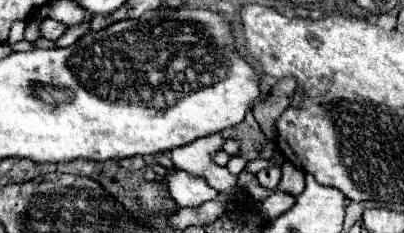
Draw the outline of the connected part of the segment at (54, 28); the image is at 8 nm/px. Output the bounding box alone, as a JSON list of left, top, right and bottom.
[39,19,65,41]

